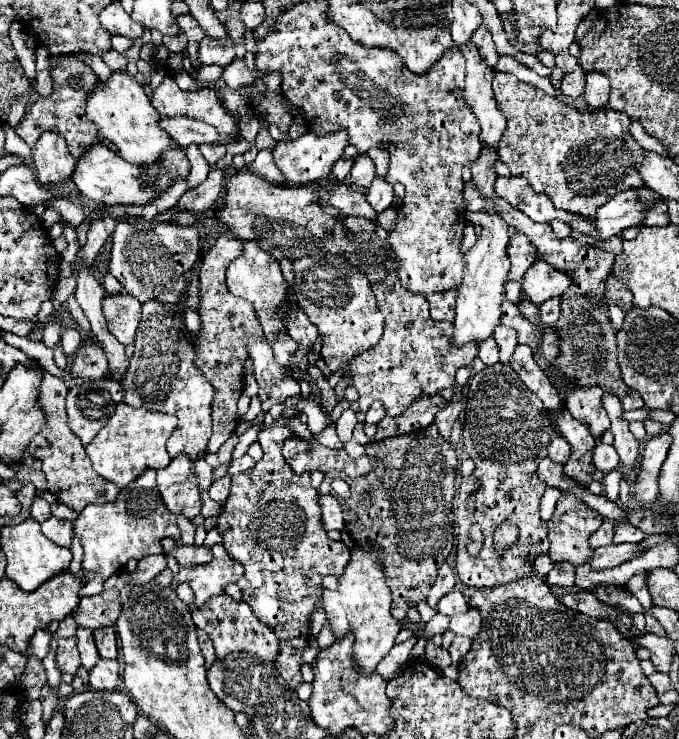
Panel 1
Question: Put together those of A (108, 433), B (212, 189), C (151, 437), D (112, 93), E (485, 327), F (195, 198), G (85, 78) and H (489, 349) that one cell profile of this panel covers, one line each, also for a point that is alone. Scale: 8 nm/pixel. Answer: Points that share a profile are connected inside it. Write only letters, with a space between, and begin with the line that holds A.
A C
B F
D
E
G
H

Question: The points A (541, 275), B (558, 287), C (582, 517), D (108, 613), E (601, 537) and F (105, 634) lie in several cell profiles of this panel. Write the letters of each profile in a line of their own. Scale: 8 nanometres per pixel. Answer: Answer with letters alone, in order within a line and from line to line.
A B
C
D
E
F

